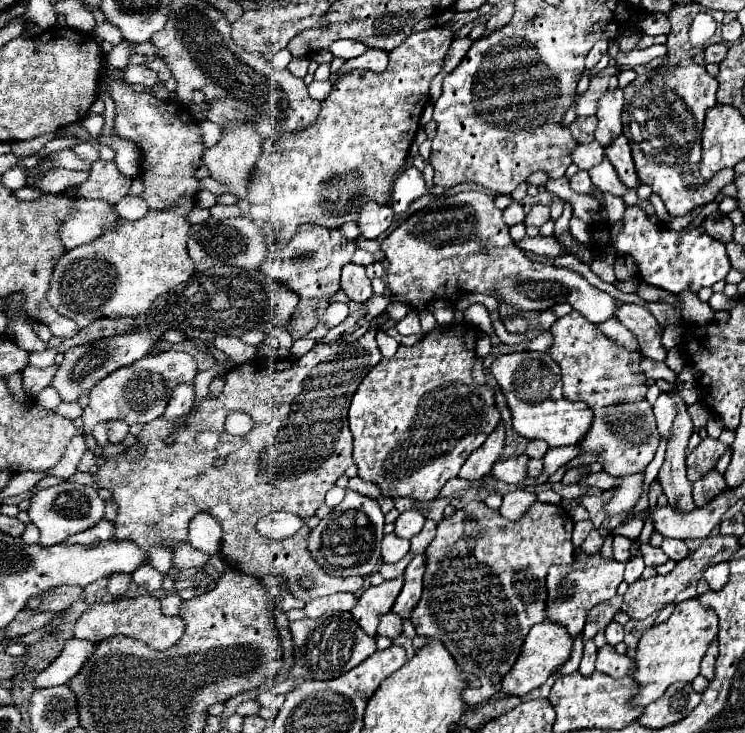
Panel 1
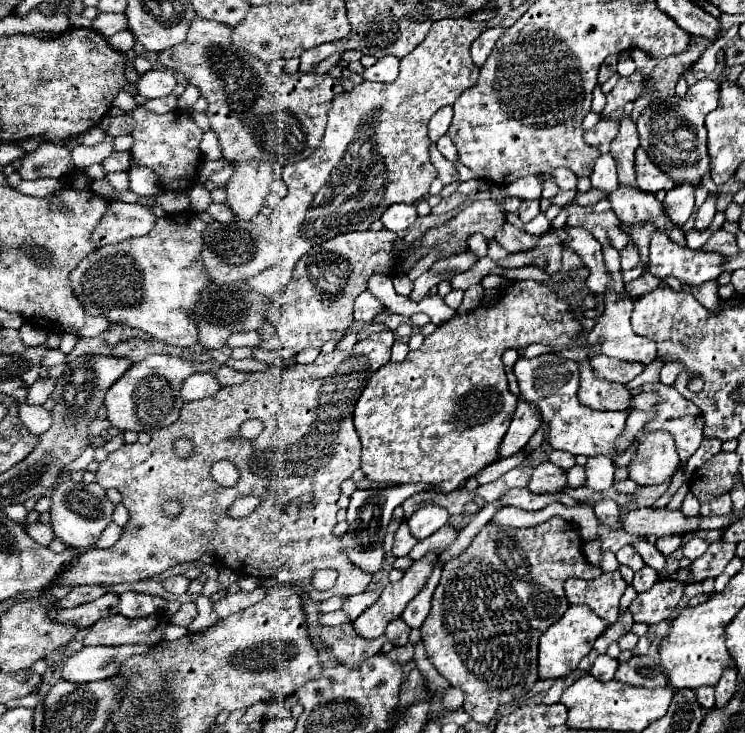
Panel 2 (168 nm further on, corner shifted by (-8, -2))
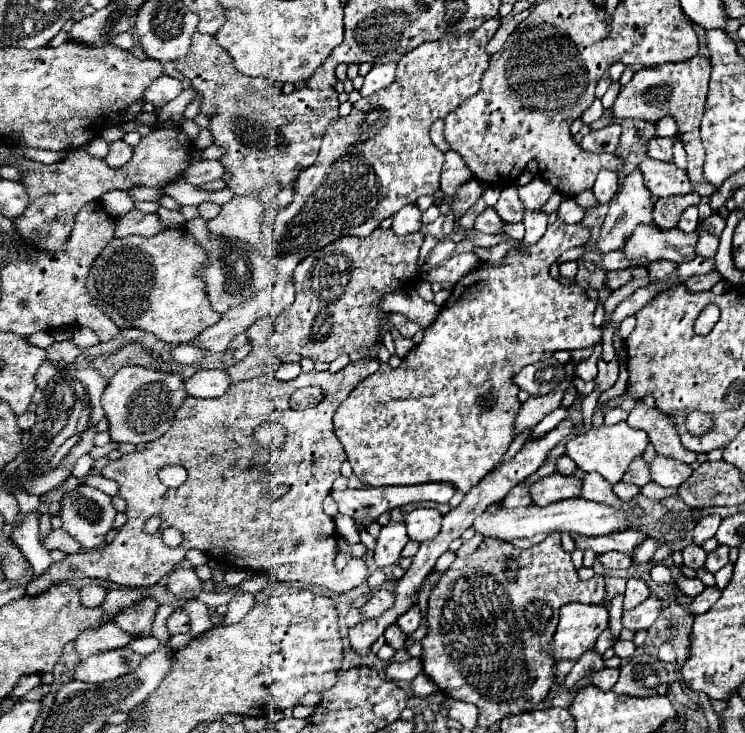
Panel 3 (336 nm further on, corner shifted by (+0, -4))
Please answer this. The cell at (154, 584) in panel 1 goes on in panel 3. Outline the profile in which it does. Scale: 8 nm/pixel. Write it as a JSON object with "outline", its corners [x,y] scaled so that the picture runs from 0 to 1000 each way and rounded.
{"outline":[[[234,776],[226,784],[223,801],[239,817],[250,820],[250,817],[260,817],[271,806],[271,793],[263,787],[263,782],[258,776]]]}

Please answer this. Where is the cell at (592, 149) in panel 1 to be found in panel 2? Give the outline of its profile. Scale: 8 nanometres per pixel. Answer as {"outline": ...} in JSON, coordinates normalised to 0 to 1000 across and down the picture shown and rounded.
{"outline":[[[811,209],[803,214],[797,233],[795,233],[795,255],[819,266],[827,255],[830,255],[830,244],[827,244],[827,220],[819,209]]]}

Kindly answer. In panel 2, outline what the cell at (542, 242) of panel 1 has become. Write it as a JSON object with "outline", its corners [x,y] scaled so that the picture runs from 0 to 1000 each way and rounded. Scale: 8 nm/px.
{"outline":[[[679,304],[677,310],[674,310],[674,318],[668,318],[668,323],[663,323],[679,342],[685,342],[685,345],[693,345],[693,342],[698,342],[698,340],[703,340],[703,337],[714,337],[714,334],[719,334],[722,332],[722,323],[717,323],[717,321],[709,321],[703,312],[693,311],[690,307],[685,307],[685,304]]]}

